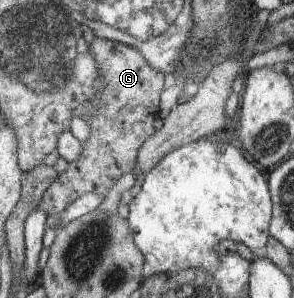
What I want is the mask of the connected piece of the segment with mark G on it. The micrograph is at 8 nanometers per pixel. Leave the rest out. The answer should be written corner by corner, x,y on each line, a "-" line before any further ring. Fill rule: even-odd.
98,37
92,42
92,51
99,59
105,81
101,108
88,122
91,138
84,145
84,155
43,191
40,207
49,213
68,209
72,202
87,193
108,195
124,175
134,171
140,150
145,149
144,142
156,132
154,121
160,113
160,95
171,82
162,70
148,63
138,48

